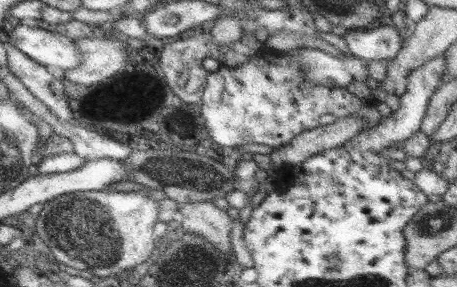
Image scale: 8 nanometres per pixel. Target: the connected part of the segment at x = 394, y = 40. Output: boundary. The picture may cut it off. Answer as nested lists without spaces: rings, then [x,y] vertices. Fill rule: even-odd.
[[[389,26],[372,30],[347,30],[341,38],[347,44],[350,54],[363,60],[392,59],[400,50],[402,38],[399,29]]]

